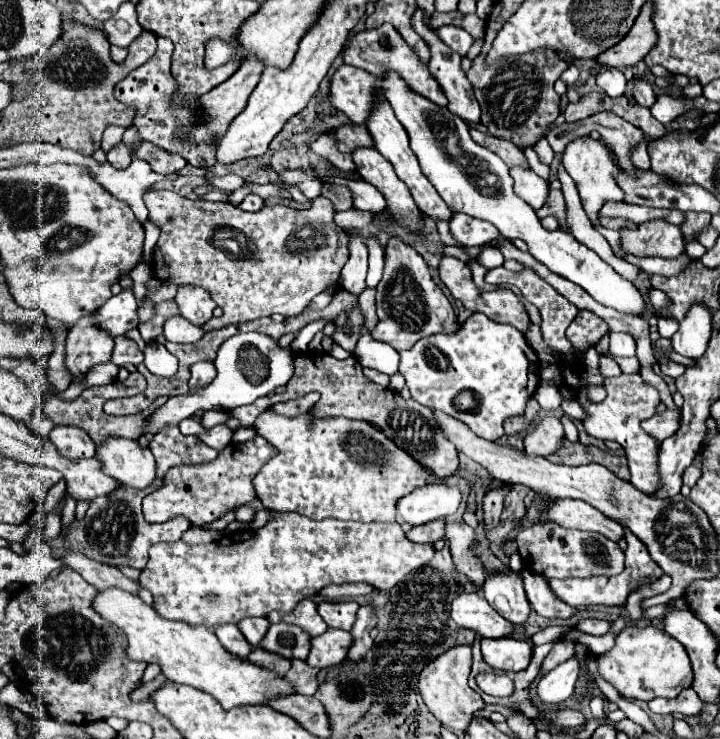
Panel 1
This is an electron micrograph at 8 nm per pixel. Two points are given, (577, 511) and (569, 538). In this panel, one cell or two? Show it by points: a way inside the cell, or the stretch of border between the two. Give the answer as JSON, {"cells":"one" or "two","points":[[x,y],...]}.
{"cells":"two","points":[[547,520],[554,521],[554,523],[565,528],[601,533],[610,541],[618,543]]}

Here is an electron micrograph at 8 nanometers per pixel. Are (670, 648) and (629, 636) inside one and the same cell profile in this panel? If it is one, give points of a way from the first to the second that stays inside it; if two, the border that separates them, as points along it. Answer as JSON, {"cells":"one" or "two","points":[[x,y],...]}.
{"cells":"one","points":[[646,641]]}

